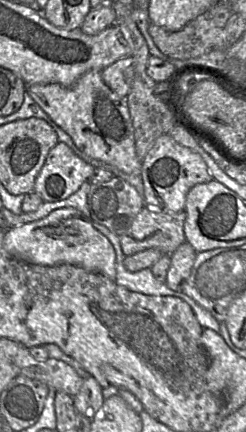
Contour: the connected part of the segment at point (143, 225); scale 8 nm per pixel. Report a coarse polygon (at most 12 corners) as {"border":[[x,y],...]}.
{"border":[[146,205],[120,237],[124,255],[172,254],[186,242],[185,211]]}

